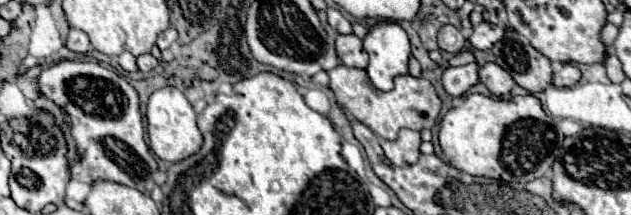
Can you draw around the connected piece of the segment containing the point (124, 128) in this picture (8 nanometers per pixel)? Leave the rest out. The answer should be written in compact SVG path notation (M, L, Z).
M61 61L41 71L41 91L45 93L47 99L51 99L65 111L65 123L71 127L71 135L77 147L75 163L71 167L71 175L75 179L89 185L97 179L105 179L139 189L145 195L151 193L151 189L155 187L153 173L157 171L157 161L153 159L145 143L145 129L139 111L139 95L121 73L103 67L95 61Z

